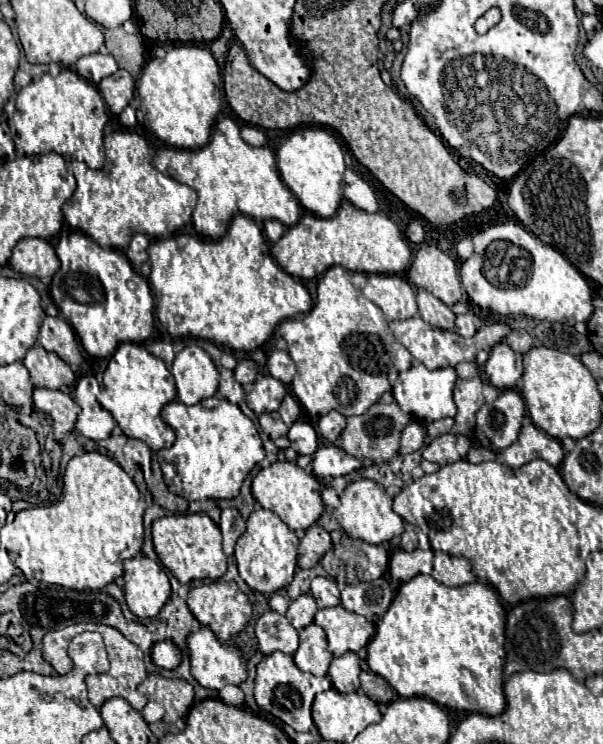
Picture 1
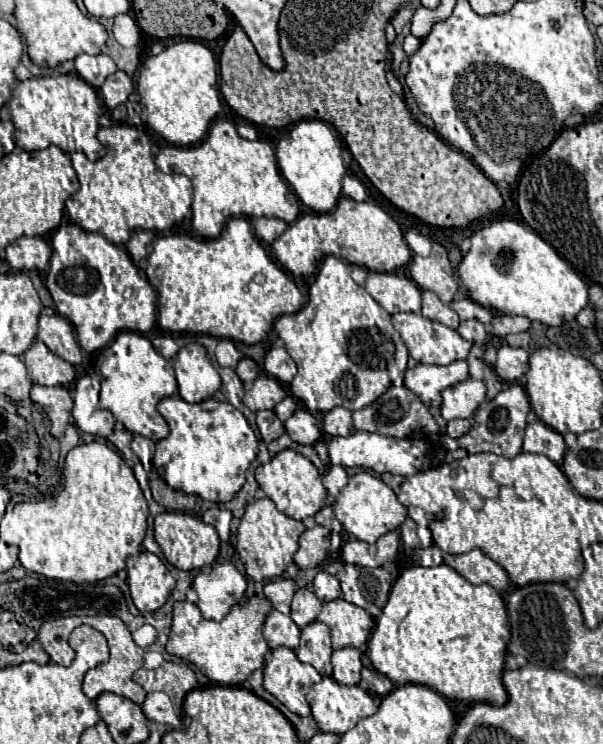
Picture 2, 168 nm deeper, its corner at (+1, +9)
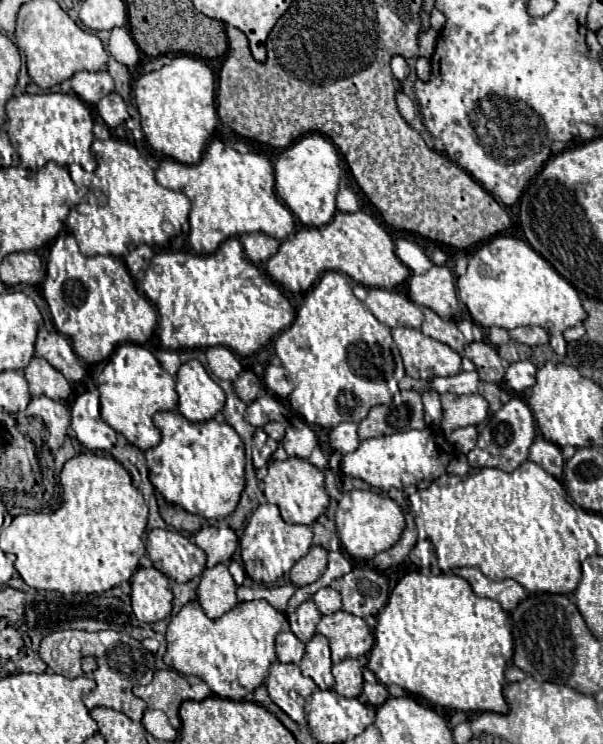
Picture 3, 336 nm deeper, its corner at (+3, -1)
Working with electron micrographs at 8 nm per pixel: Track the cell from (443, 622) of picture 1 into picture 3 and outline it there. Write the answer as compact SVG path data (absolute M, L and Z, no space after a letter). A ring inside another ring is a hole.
M405 574L377 616L369 670L385 686L397 684L431 706L463 712L505 714L505 668L513 658L507 612L491 598L479 598L457 574Z

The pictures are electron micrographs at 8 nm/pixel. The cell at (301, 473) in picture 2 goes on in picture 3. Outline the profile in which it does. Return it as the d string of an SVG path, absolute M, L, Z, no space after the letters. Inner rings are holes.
M287 458L287 460L273 460L267 468L267 476L263 478L265 496L271 504L281 510L281 516L289 524L305 524L311 526L319 516L325 514L329 506L329 494L325 490L325 476L319 468L309 464L303 458Z

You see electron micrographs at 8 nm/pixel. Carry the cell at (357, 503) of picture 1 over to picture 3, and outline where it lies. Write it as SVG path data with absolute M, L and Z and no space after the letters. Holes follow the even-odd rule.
M349 490L343 494L337 514L335 526L339 532L339 540L345 552L355 560L371 560L373 556L389 550L399 538L405 528L405 516L395 500L387 494L377 494L371 490Z

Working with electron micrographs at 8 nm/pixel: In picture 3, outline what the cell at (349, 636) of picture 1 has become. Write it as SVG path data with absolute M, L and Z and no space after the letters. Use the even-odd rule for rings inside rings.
M339 610L329 616L321 616L317 632L327 636L331 646L333 664L345 658L359 658L373 648L373 632L363 618Z

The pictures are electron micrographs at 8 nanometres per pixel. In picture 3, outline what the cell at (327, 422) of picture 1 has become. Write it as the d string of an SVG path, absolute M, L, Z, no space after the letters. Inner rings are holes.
M343 422L339 426L335 426L329 434L329 442L331 446L341 452L341 454L349 454L349 452L355 452L361 444L359 436L357 436L357 424L353 422Z

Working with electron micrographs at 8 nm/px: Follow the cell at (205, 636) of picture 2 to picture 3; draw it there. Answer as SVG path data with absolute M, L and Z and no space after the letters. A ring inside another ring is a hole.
M197 600L187 602L167 626L165 664L185 676L199 676L219 698L243 700L255 692L269 674L269 666L277 662L275 636L287 632L285 612L273 608L267 600L241 602L221 618L207 618Z

